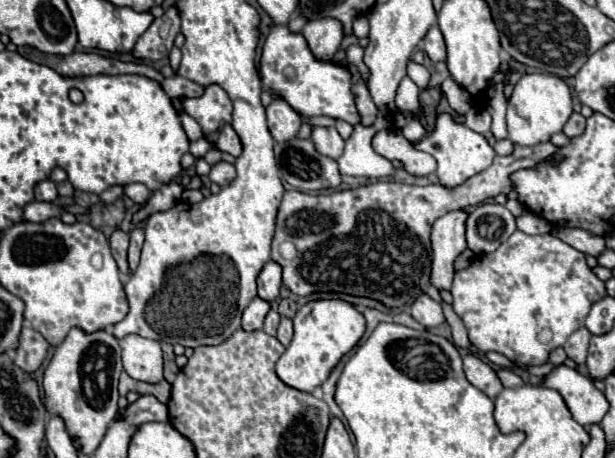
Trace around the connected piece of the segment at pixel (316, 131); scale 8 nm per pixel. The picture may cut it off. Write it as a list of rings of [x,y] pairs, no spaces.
[[[313,127],[311,139],[315,143],[315,149],[321,155],[327,155],[331,159],[339,159],[345,147],[345,139],[339,135],[335,127]]]

